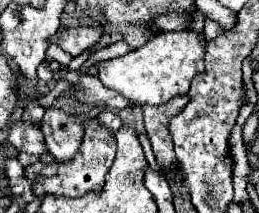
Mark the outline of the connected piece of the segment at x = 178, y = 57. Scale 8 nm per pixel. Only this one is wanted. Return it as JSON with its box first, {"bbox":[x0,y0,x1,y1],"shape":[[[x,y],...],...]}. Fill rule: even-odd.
{"bbox":[96,29,204,107],"shape":[[[190,29],[186,31],[168,31],[156,35],[150,43],[140,47],[138,51],[130,51],[124,57],[116,57],[110,61],[96,63],[98,79],[108,89],[120,93],[130,101],[130,107],[144,105],[164,105],[174,95],[186,95],[190,89],[190,81],[196,73],[204,71],[204,45],[198,35]]]}

